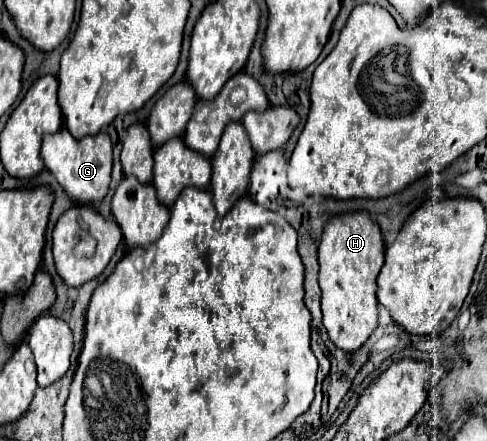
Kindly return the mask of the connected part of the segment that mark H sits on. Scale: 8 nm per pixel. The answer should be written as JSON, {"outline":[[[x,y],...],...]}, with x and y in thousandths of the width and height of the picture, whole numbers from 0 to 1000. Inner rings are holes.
{"outline":[[[725,481],[688,490],[667,508],[663,544],[655,553],[655,649],[659,649],[659,703],[663,739],[676,753],[676,771],[704,798],[725,803],[737,794],[754,766],[774,744],[774,626],[791,594],[791,549],[778,512],[762,499],[754,481]]]}

